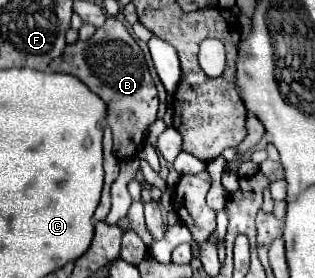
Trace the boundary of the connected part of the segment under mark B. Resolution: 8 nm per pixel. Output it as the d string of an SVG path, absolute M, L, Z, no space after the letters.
M109 18L109 24L95 30L89 40L77 40L67 46L65 52L51 62L51 72L71 74L79 78L89 90L93 90L107 104L107 122L113 130L113 156L117 160L127 160L137 154L139 146L145 142L149 126L157 118L157 88L147 70L143 50L129 34L125 24L117 18Z

